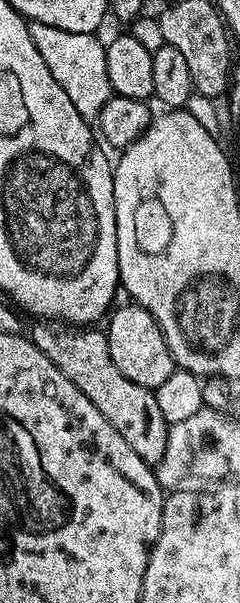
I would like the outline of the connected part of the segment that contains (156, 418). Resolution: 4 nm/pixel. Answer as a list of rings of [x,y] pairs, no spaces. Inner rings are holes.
[[[59,321],[33,323],[36,324],[30,332],[32,344],[42,349],[42,353],[46,353],[46,357],[50,357],[50,361],[54,361],[54,365],[58,365],[58,369],[62,369],[62,373],[66,373],[66,377],[70,377],[70,381],[74,381],[74,385],[78,385],[86,397],[90,397],[90,401],[94,401],[94,409],[98,409],[98,413],[102,413],[102,417],[106,417],[106,421],[110,421],[110,425],[122,433],[126,445],[130,445],[130,449],[134,449],[142,461],[149,465],[160,463],[162,455],[166,453],[170,425],[158,409],[155,390],[134,385],[134,381],[130,381],[130,377],[124,376],[118,370],[118,365],[114,365],[107,334],[100,329]]]

